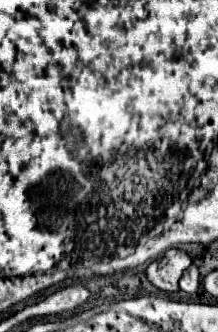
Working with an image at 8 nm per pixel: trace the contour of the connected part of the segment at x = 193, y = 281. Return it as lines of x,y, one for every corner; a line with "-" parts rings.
192,264
192,266
184,272
184,276
180,278
180,290
186,292
186,294
194,294
194,292
198,292
198,288
200,288
200,272
198,272
198,268

